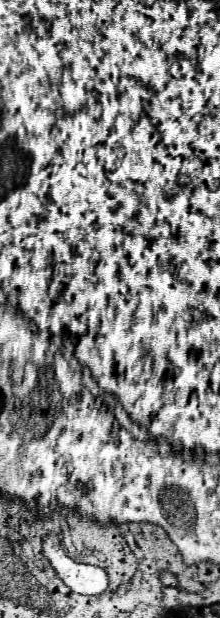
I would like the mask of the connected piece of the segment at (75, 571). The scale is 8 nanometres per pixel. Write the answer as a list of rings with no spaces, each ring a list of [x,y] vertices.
[[[47,537],[43,541],[43,555],[49,559],[57,575],[69,585],[71,591],[81,595],[99,595],[109,585],[109,575],[99,565],[85,565],[77,563],[71,557],[61,553],[61,547]]]

